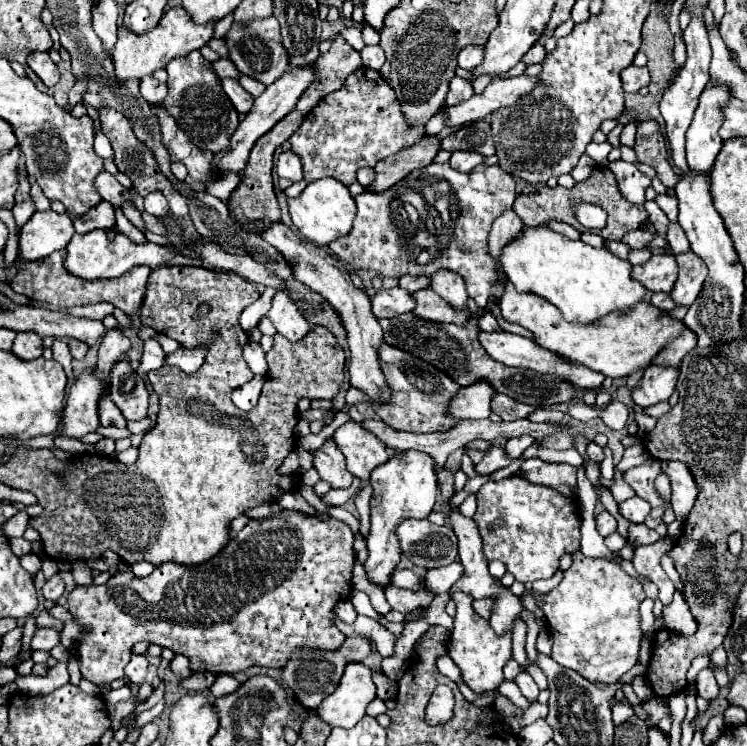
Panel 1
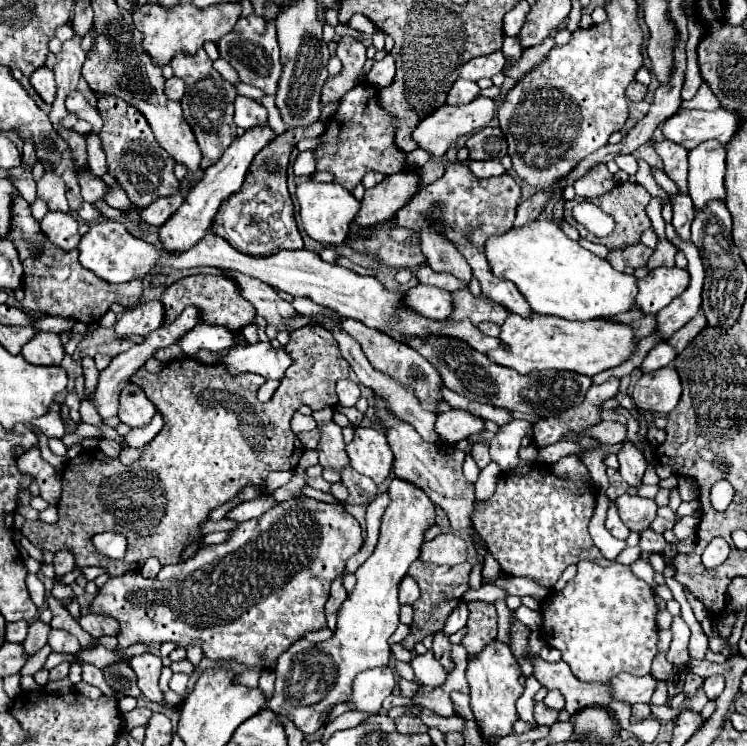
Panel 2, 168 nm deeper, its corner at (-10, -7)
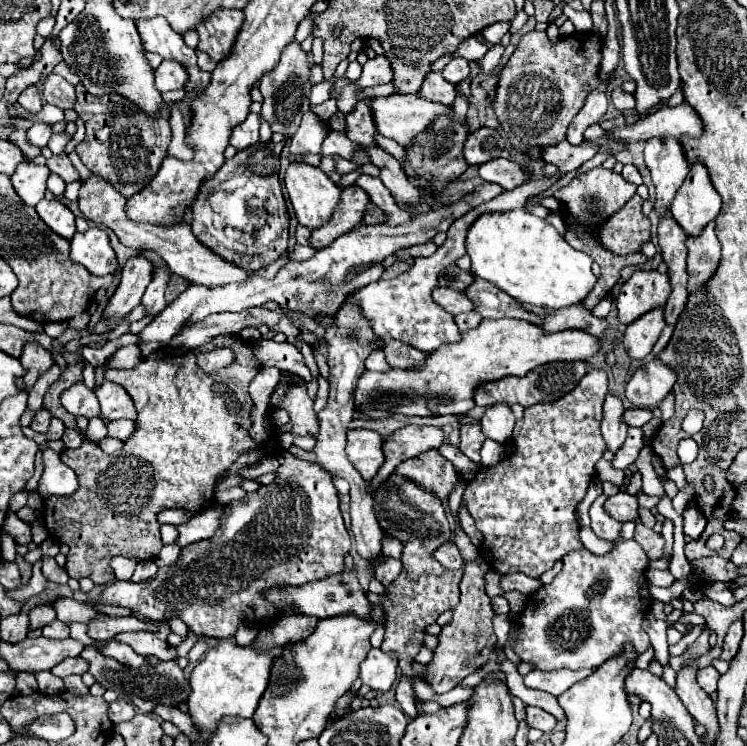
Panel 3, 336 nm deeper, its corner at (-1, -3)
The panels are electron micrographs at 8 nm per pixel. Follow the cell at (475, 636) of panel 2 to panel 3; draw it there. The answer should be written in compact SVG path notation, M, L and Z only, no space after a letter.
M477 557L473 561L463 563L463 579L461 579L461 601L453 611L451 621L437 635L439 645L433 651L433 659L425 665L425 681L433 687L437 695L451 691L457 687L467 675L479 671L495 651L497 637L493 633L493 617L495 611L491 607L491 599L485 593L483 575L489 571L489 565Z

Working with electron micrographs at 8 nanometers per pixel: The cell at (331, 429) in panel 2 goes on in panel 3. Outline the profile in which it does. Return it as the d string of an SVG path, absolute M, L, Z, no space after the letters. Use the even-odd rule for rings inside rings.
M287 373L291 383L281 397L279 407L289 411L291 417L291 432L281 434L279 443L282 449L288 449L293 444L294 436L317 435L319 431L319 421L317 413L313 411L313 399L307 395L307 383L301 377L295 377L293 373ZM281 439L281 442L280 442Z

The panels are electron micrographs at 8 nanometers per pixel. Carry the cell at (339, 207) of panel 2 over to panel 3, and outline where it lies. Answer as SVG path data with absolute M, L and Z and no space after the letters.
M303 161L291 163L285 173L285 187L295 217L301 225L317 229L325 225L341 197L341 189L319 169Z

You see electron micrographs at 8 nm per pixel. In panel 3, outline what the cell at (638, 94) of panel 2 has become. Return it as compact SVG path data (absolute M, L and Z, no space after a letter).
M615 87L611 91L611 101L613 105L619 109L619 111L627 111L627 109L633 109L635 107L635 97L625 93L621 87Z

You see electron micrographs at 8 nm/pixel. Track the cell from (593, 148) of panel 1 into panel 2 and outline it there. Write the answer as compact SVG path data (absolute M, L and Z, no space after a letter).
M620 155L620 157L614 159L614 161L616 161L616 165L618 165L622 171L626 171L628 175L634 175L636 169L638 169L634 155Z

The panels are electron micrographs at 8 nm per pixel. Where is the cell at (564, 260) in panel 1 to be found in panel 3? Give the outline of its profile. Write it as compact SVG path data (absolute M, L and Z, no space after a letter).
M527 209L503 211L503 213L481 213L477 221L469 227L465 237L465 249L471 257L471 273L479 279L485 279L499 289L507 291L519 303L531 303L545 311L555 311L561 307L577 305L583 301L595 285L595 275L591 273L593 259L581 251L575 251L545 219L531 215Z

